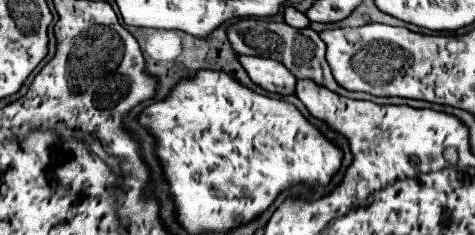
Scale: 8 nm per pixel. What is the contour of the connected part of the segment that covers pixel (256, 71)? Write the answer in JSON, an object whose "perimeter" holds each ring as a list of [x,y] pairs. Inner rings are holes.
{"perimeter":[[[237,54],[239,64],[245,68],[249,78],[261,86],[263,90],[277,92],[277,94],[293,94],[295,76],[279,62],[271,58],[259,58],[259,56],[245,56]]]}

